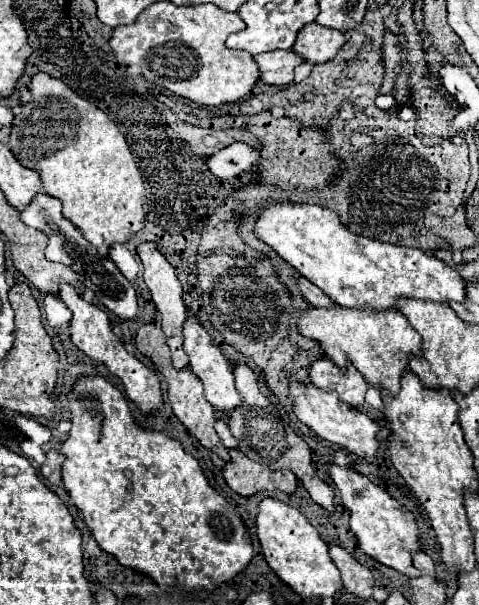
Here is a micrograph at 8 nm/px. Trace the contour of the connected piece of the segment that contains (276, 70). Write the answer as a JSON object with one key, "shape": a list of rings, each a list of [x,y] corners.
{"shape":[[[273,50],[255,56],[261,70],[261,80],[273,86],[289,86],[293,82],[293,70],[305,60],[293,50]]]}

